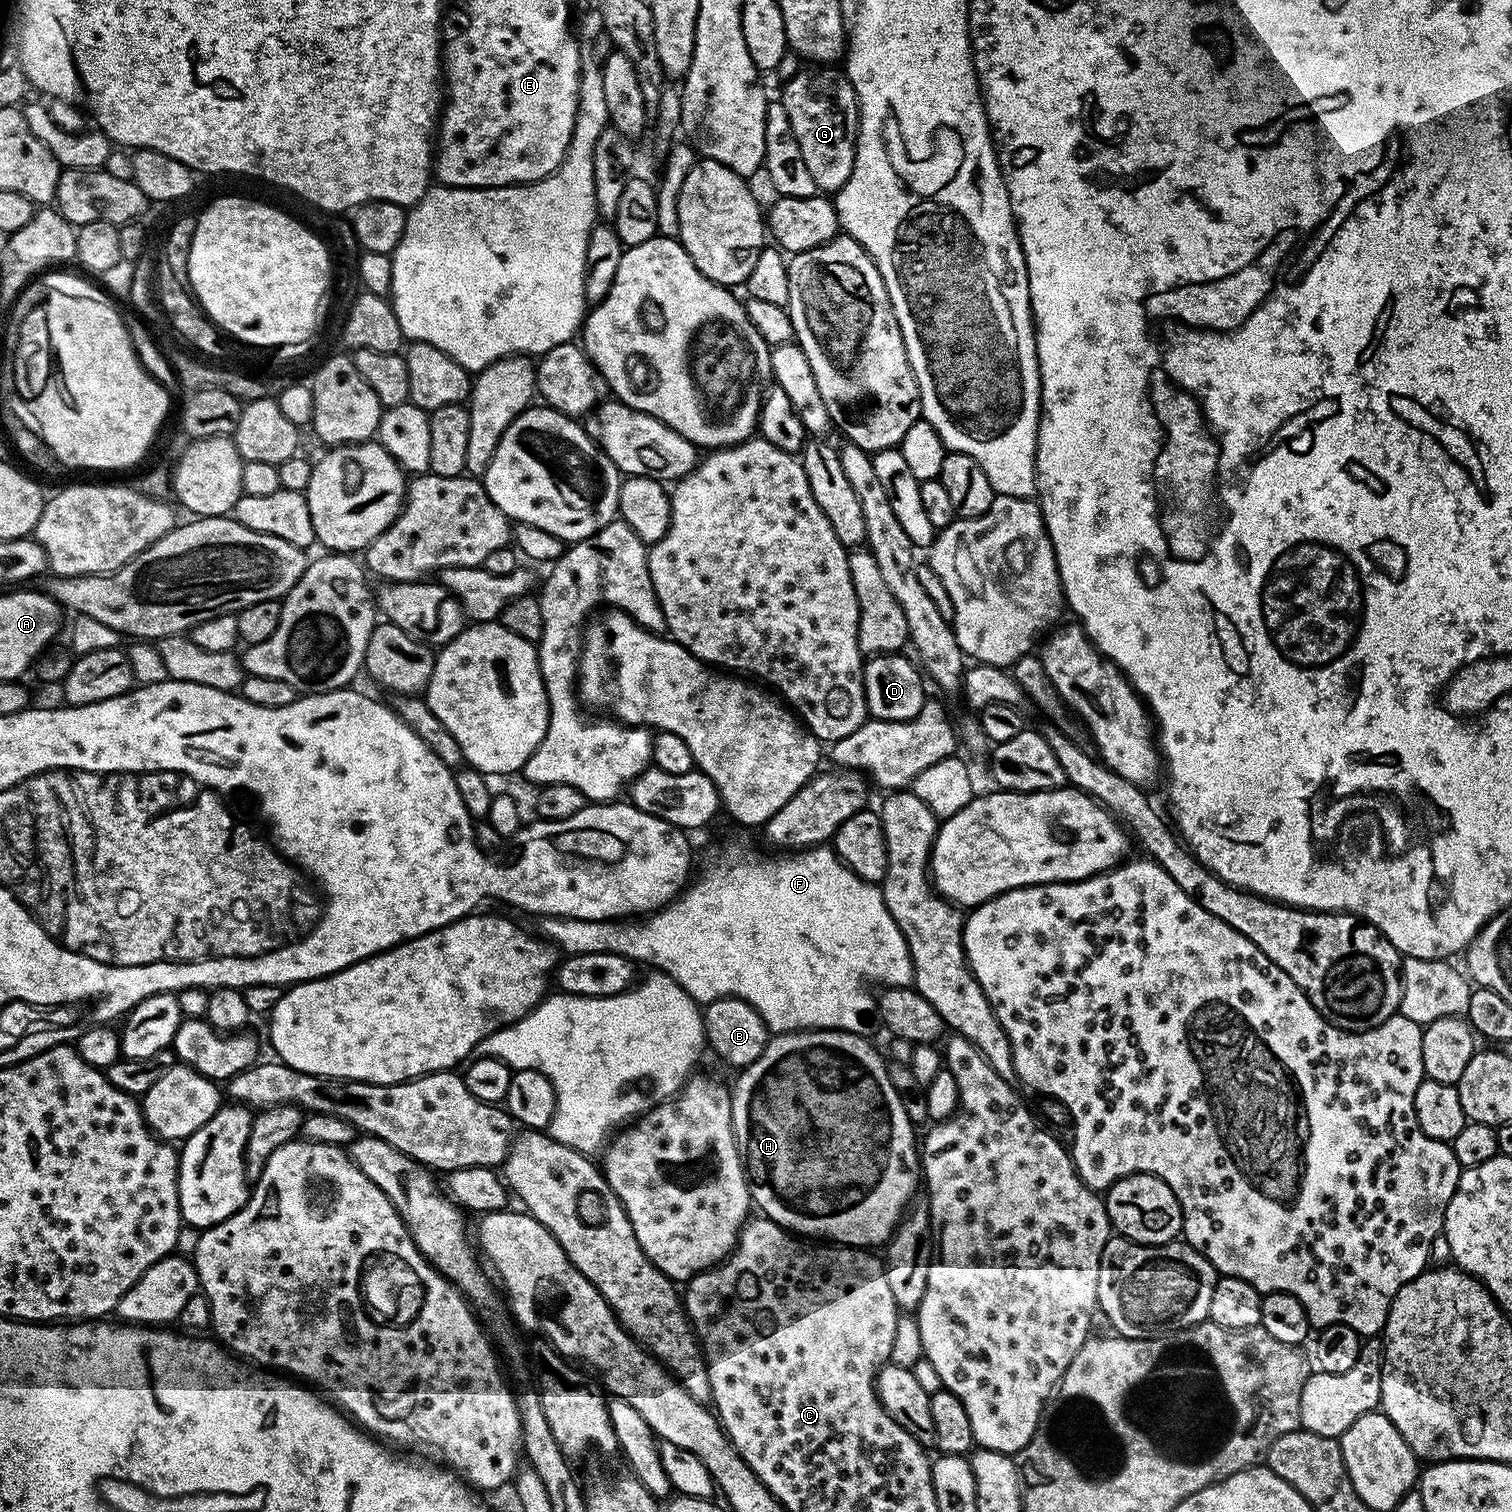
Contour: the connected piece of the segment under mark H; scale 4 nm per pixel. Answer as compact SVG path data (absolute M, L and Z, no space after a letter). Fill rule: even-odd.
M801 1030L773 1035L760 1057L737 1075L740 1077L736 1080L736 1088L731 1089L732 1125L753 1205L757 1209L760 1207L764 1211L761 1213L767 1219L801 1237L823 1238L840 1246L872 1246L868 1244L880 1243L883 1245L896 1231L896 1225L900 1223L910 1201L917 1195L916 1180L918 1184L922 1176L922 1156L918 1151L917 1129L906 1110L902 1110L902 1098L898 1098L898 1090L894 1090L893 1084L890 1083L885 1057L880 1057L875 1046L864 1039L868 1038L854 1032L839 1030Z

